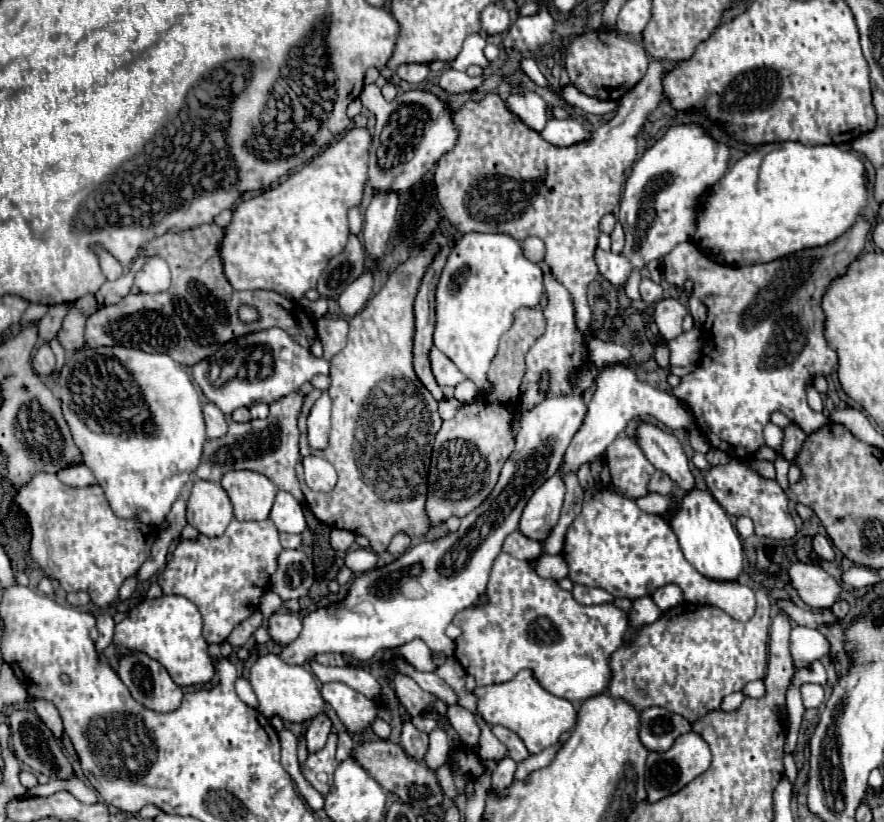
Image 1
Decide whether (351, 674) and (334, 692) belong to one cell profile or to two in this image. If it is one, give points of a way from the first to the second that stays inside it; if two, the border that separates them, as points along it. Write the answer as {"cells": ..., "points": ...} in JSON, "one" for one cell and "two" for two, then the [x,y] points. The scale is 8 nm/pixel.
{"cells":"two","points":[[321,685],[334,682],[346,683],[351,689],[355,689],[355,691],[372,699],[379,705]]}

